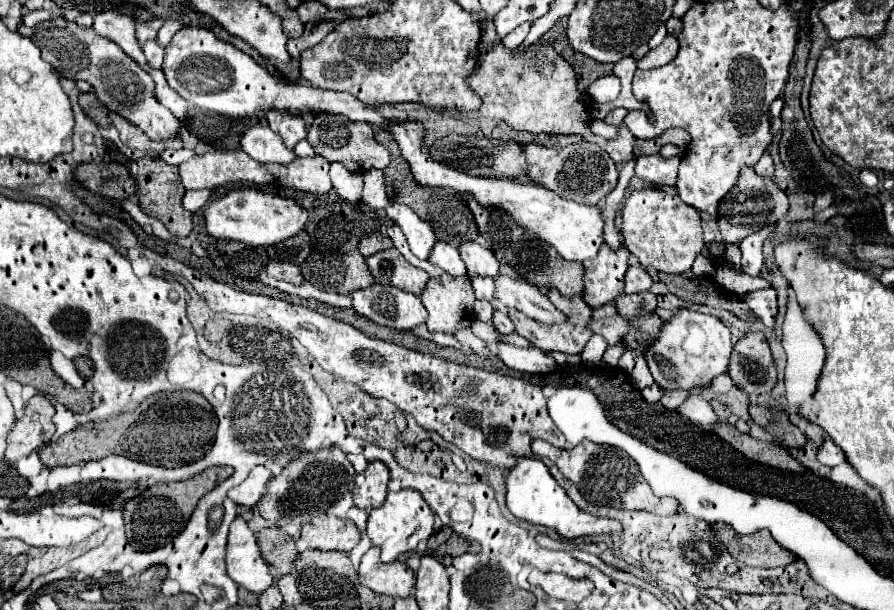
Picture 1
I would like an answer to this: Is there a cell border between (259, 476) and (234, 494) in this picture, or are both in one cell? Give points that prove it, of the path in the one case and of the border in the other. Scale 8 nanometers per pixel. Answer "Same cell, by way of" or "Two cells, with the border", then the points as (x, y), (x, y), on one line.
Same cell, by way of (247, 488)

